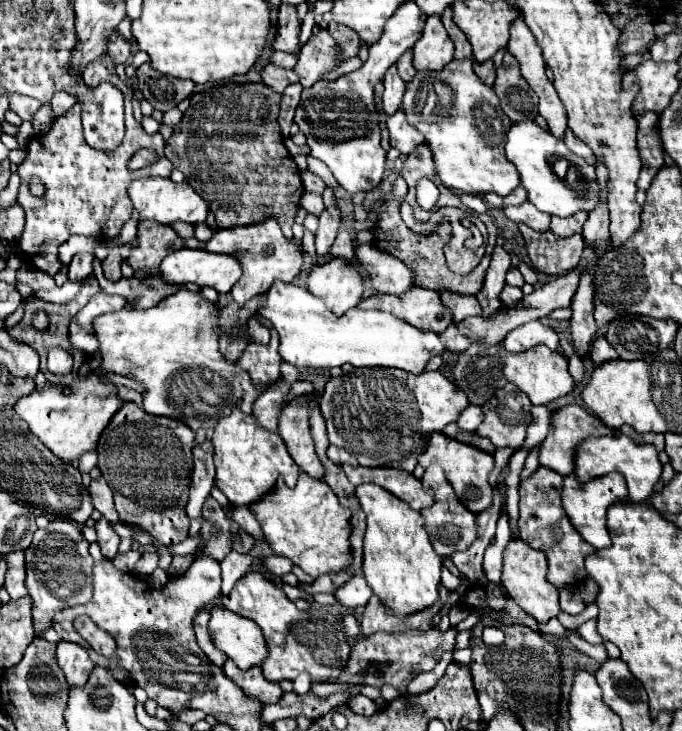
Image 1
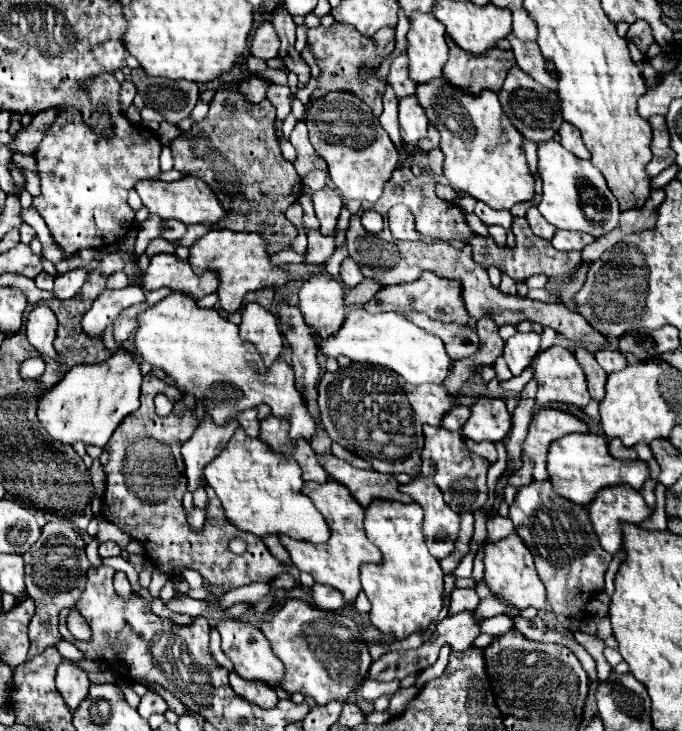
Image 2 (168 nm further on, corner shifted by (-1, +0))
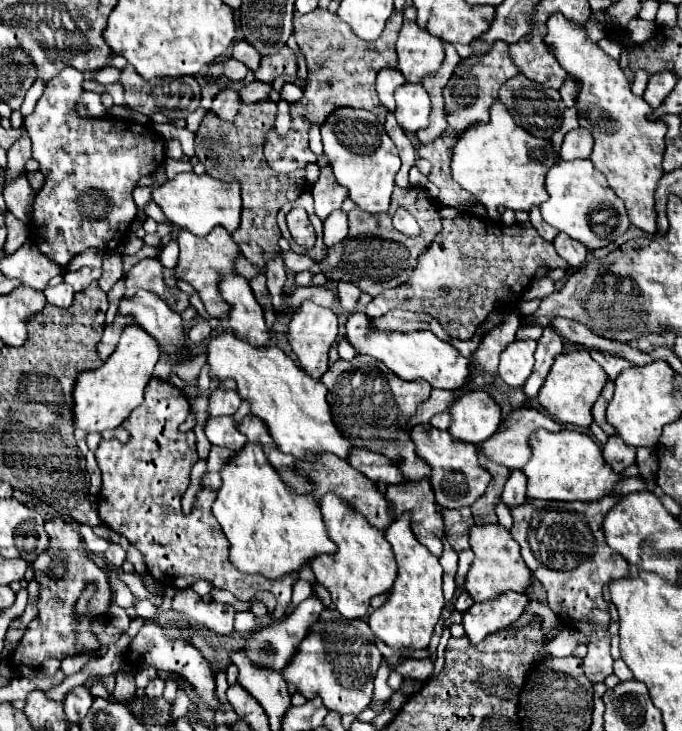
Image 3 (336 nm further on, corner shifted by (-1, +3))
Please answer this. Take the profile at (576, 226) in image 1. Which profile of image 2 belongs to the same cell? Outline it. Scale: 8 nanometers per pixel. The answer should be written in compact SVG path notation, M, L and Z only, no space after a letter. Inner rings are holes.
M557 230L551 244L561 250L581 250L585 244L591 244L593 236L587 232L575 232L575 230Z

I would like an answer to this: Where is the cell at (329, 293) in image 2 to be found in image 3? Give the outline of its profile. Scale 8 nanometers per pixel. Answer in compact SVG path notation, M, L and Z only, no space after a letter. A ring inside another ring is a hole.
M305 301L301 305L299 311L295 311L291 315L291 321L287 325L287 339L291 343L293 353L297 355L299 367L313 379L321 379L321 375L329 369L327 361L329 361L329 347L335 343L337 339L337 331L339 331L339 319L333 311L323 309L311 301Z

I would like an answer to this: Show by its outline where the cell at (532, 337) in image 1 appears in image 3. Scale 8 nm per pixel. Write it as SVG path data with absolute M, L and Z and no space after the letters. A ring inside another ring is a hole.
M517 339L511 345L507 345L499 361L499 371L497 371L499 379L505 381L509 387L523 387L533 371L535 347L537 343L533 339L523 339L523 341Z

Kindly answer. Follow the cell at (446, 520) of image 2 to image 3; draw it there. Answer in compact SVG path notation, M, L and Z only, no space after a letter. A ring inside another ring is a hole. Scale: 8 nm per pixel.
M423 479L419 483L407 481L399 485L389 485L385 497L389 503L393 503L393 517L401 513L411 513L411 531L415 539L425 545L435 557L441 557L441 537L445 533L445 527L429 481Z

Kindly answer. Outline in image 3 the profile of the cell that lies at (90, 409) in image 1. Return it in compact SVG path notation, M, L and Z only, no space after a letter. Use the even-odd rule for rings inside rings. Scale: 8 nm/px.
M137 323L123 329L121 341L115 353L95 371L81 373L73 391L75 397L75 427L87 433L101 433L105 429L119 427L135 407L143 403L143 391L151 379L153 367L159 361L157 341Z

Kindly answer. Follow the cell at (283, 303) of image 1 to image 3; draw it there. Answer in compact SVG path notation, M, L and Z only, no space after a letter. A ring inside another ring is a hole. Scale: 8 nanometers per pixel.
M353 313L347 321L347 337L357 349L357 353L371 355L377 361L383 361L391 373L405 381L425 379L433 389L459 391L471 383L469 361L449 343L435 337L431 331L415 333L375 333L371 329L371 319L363 313Z

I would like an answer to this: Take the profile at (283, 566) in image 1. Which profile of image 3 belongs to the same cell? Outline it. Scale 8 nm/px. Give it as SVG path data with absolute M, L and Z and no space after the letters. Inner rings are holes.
M151 379L145 389L145 401L131 413L131 417L121 425L131 433L131 439L127 443L121 443L117 439L101 441L95 457L99 463L99 469L103 471L103 487L97 497L97 511L101 521L113 529L115 533L129 539L131 545L135 545L145 559L149 575L163 585L171 585L181 589L181 577L205 577L219 589L229 589L239 601L253 601L259 589L267 589L275 595L277 605L271 613L271 619L277 621L285 615L289 603L291 603L291 587L297 581L297 575L281 577L279 581L267 581L265 577L247 577L239 573L229 561L227 561L227 537L223 537L223 531L219 529L219 523L215 521L212 513L212 505L217 497L217 491L201 487L195 495L193 511L191 515L185 515L181 509L181 497L185 495L189 487L189 471L199 461L197 449L195 449L195 433L187 431L183 433L179 425L189 415L189 401L183 395L181 389L175 385L169 385L167 381Z

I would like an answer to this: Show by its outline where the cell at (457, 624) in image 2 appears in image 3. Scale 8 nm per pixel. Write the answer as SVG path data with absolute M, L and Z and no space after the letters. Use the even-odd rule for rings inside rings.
M507 591L485 603L475 603L471 609L463 613L465 635L471 643L483 641L487 635L505 629L513 621L517 621L527 603L529 597L525 593L515 591Z

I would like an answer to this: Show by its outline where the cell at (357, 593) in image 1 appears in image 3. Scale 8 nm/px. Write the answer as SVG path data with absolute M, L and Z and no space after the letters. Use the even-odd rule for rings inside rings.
M311 595L309 599L305 599L303 603L299 603L297 607L295 607L295 611L291 613L291 615L287 615L285 619L281 619L281 621L275 621L275 623L271 623L271 625L267 625L267 627L261 627L257 633L253 633L247 641L245 641L245 645L243 645L243 651L245 651L245 655L251 659L251 663L255 663L257 667L263 667L263 669L271 669L271 671L283 671L289 663L291 663L291 659L293 659L293 655L297 653L297 649L299 649L299 641L303 641L305 637L307 637L307 629L319 619L319 613L323 611L323 603L319 601L319 597L317 595Z

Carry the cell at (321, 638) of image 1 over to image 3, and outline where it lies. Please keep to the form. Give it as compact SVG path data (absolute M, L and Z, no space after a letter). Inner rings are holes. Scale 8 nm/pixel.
M325 609L319 617L319 635L307 635L301 641L299 653L295 653L291 665L283 671L283 677L297 685L307 699L321 697L327 709L341 715L359 715L371 703L373 679L381 661L383 655L375 645L375 635L363 619L347 621L345 617L339 617L335 609Z

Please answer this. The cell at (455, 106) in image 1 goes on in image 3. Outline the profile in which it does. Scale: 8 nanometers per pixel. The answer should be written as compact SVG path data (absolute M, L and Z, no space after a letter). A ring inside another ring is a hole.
M501 101L491 107L491 121L485 125L473 125L465 133L461 133L453 159L451 171L453 179L469 193L477 195L487 209L513 209L513 211L529 211L531 205L541 205L547 201L545 191L545 175L559 161L559 153L553 143L547 139L533 137L519 125L515 125L513 117L503 109Z

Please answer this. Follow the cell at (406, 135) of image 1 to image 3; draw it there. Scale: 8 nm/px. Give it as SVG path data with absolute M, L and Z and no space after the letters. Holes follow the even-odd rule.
M403 83L395 91L395 117L407 133L415 133L429 125L429 95L421 83Z

